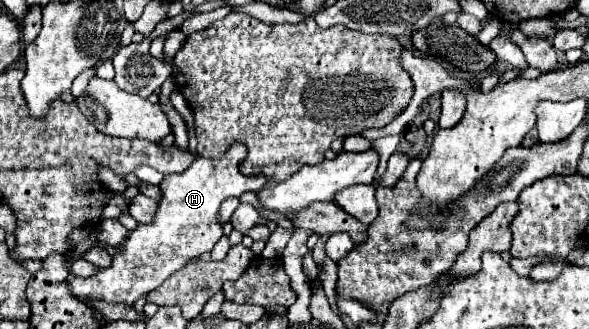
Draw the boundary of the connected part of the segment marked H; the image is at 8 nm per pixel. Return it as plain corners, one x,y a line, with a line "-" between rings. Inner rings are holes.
233,143
221,159
203,159
203,157
199,157
185,173
167,175
163,179
163,183
159,185
161,191
163,191
163,199
159,201
155,221
151,225
137,225
137,229
129,233
129,239
119,245
121,253
113,257
113,265
109,269
101,269
101,273
93,275
93,277
71,277
69,279
71,293
79,299
93,297
93,299
105,299
107,303
129,303
129,305
133,305
139,297
157,289
173,271
181,269
187,261
197,259
199,255
211,251
213,245
223,235
223,223
219,221
221,203
229,197
239,197
241,193
247,193
247,191
257,193
269,181
263,175
247,177
247,175
241,173
241,163
245,161
245,153
247,153
247,147
243,143

